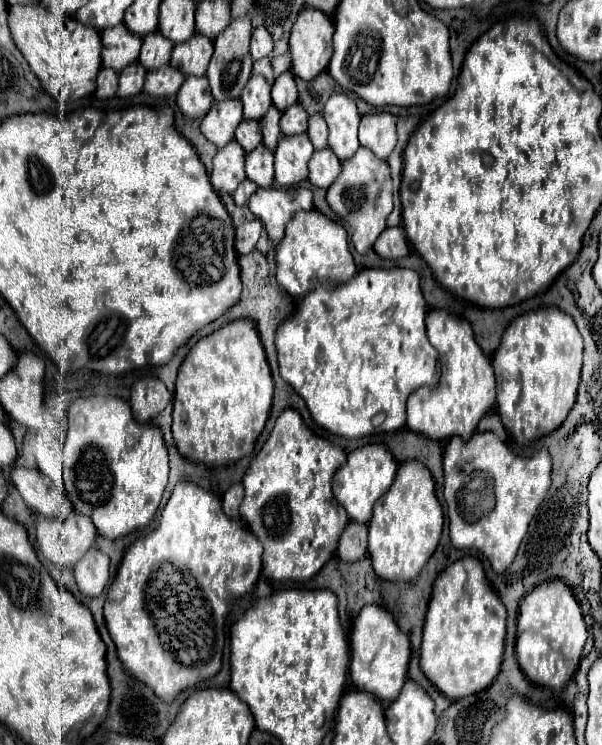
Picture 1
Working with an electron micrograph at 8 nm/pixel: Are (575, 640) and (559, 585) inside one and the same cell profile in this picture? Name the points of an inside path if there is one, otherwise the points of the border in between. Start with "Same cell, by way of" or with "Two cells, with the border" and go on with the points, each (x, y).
Same cell, by way of (576, 630)

